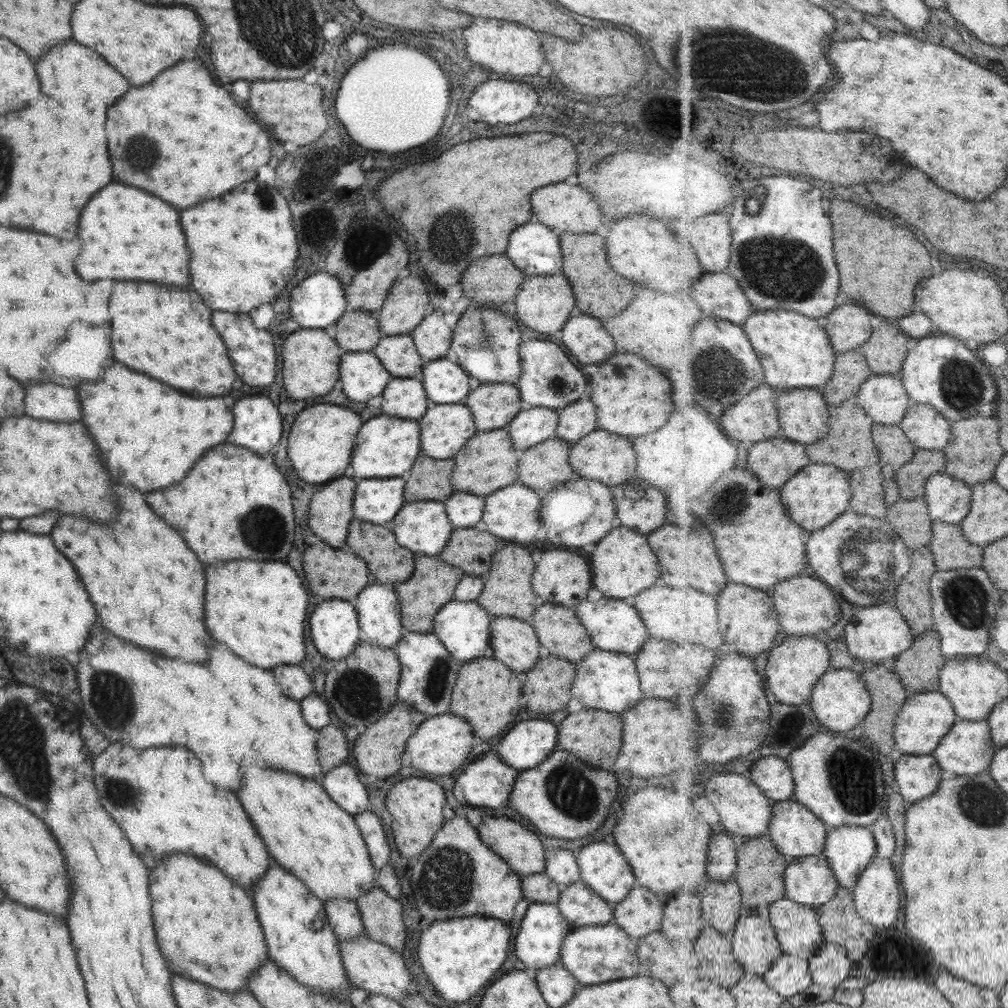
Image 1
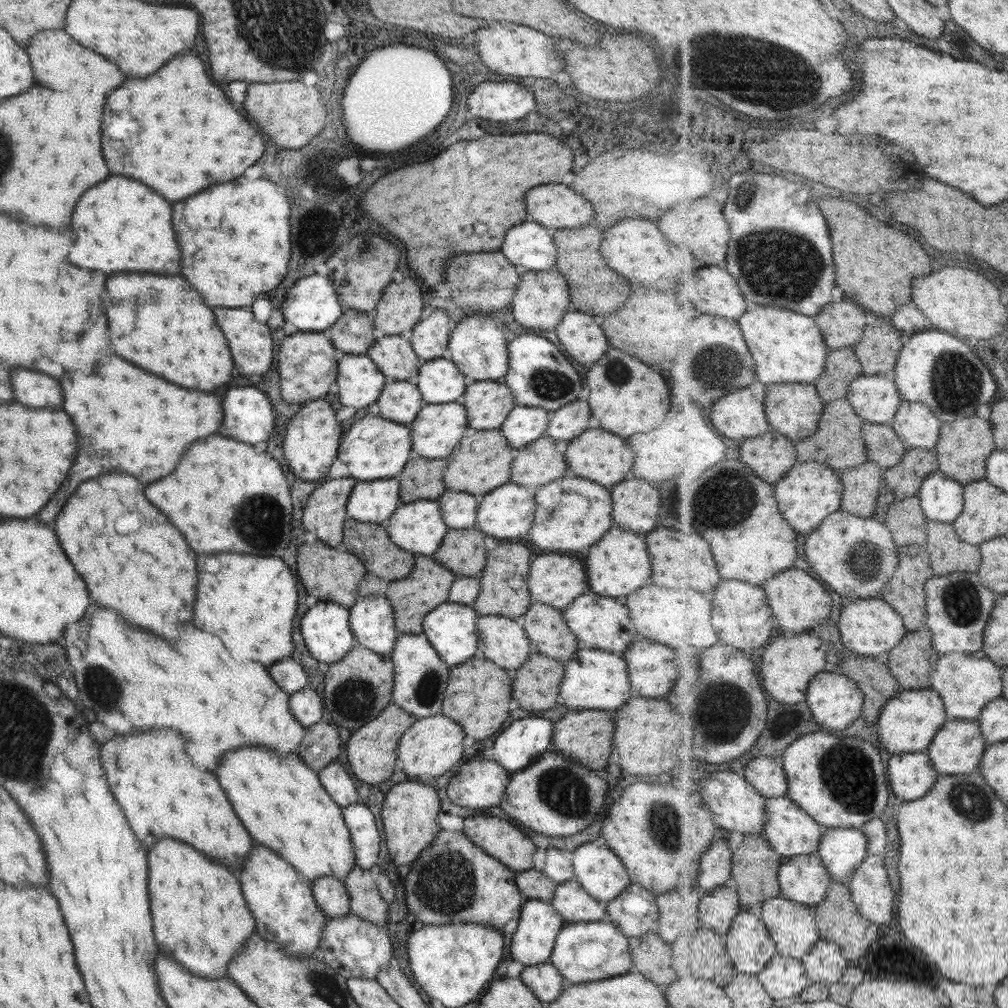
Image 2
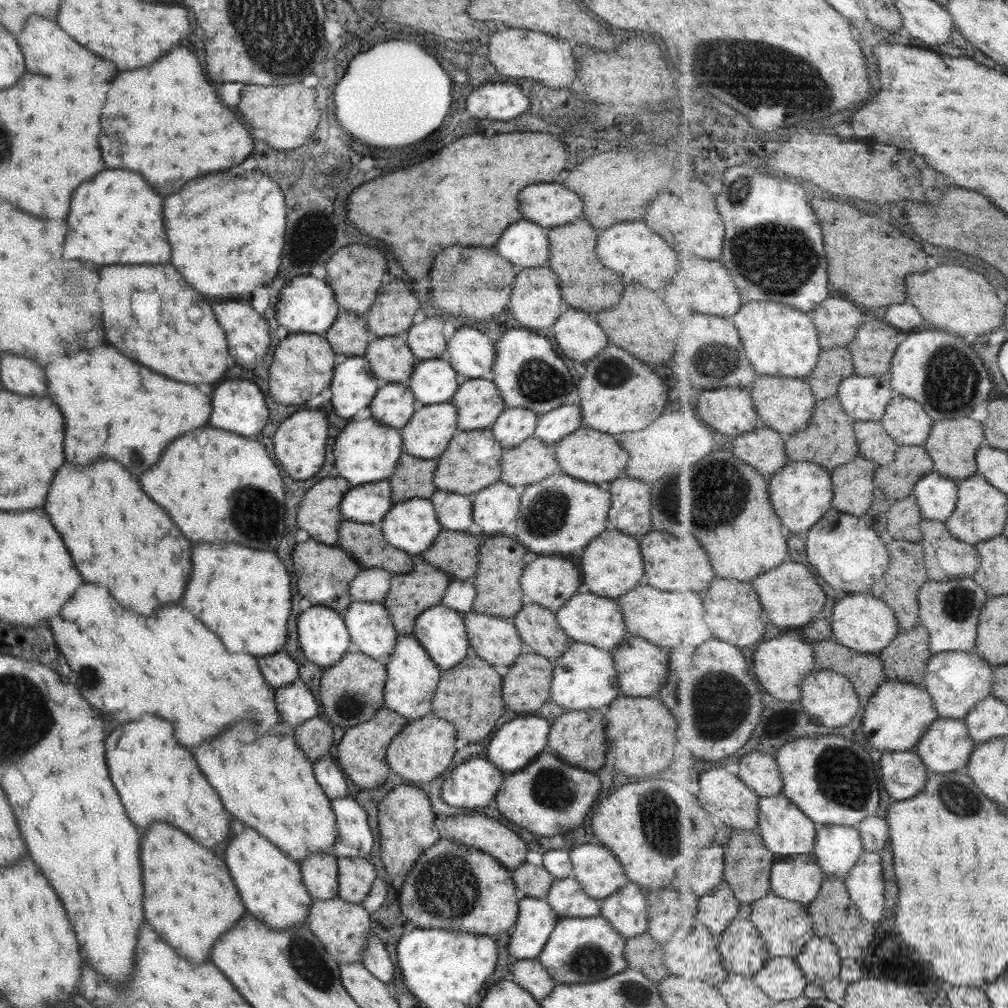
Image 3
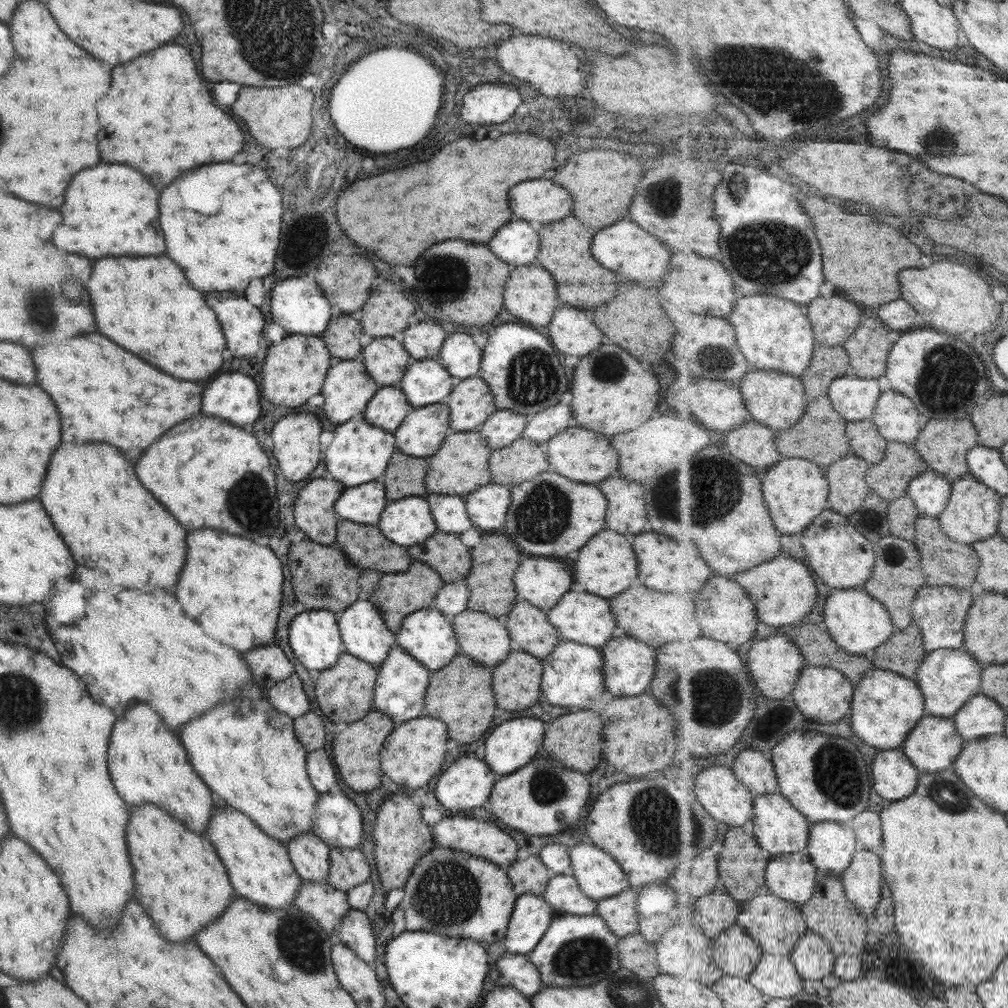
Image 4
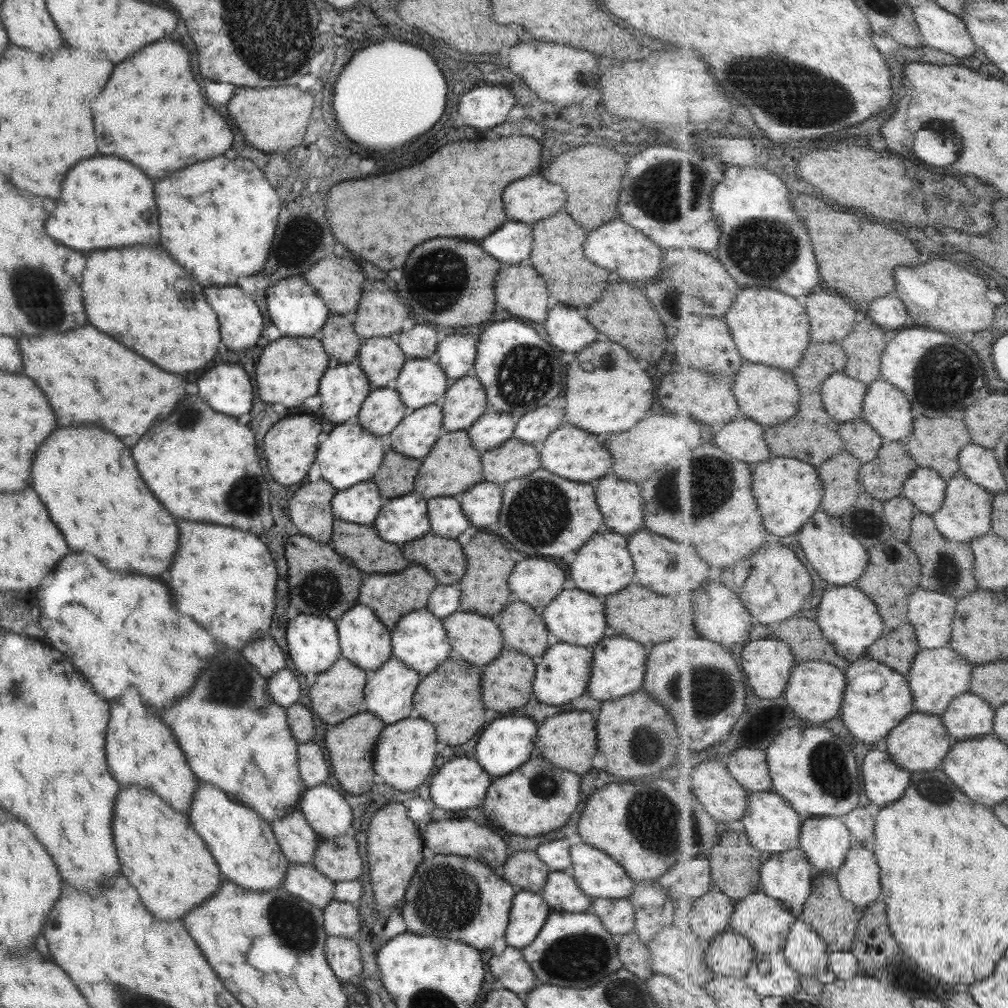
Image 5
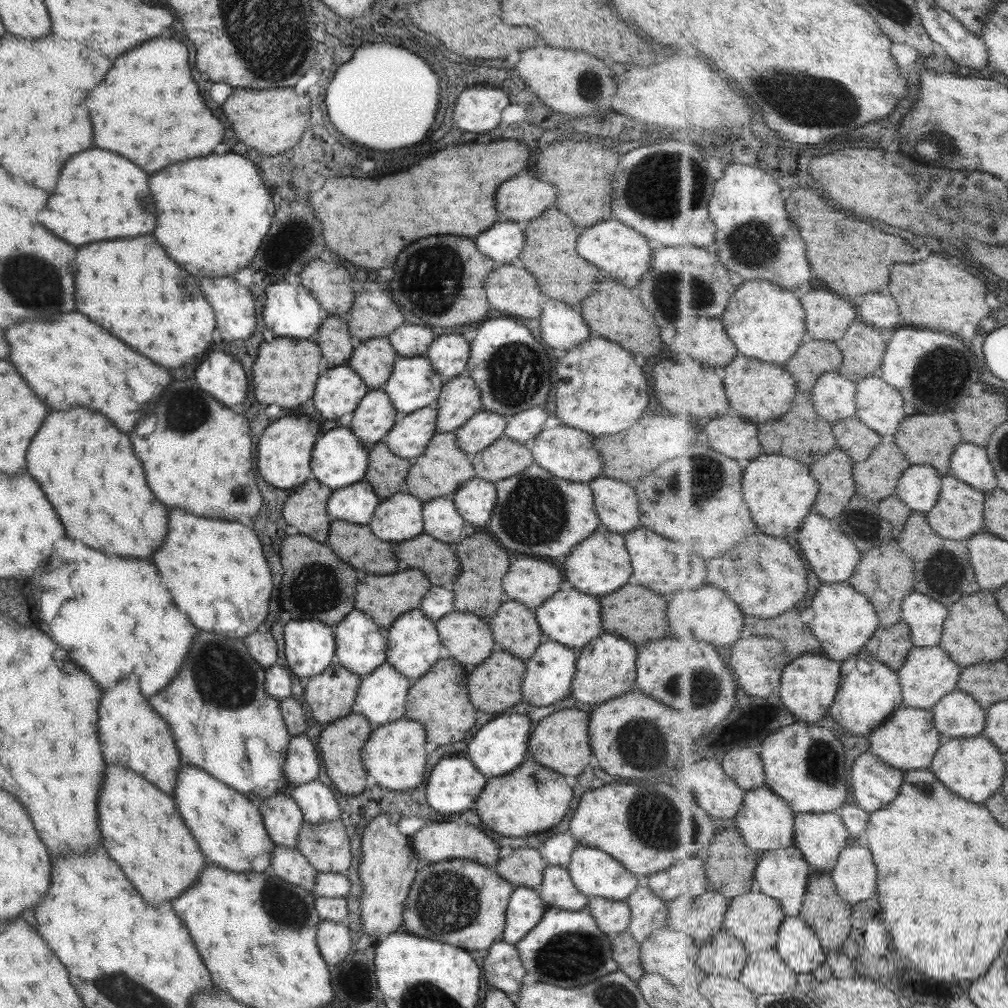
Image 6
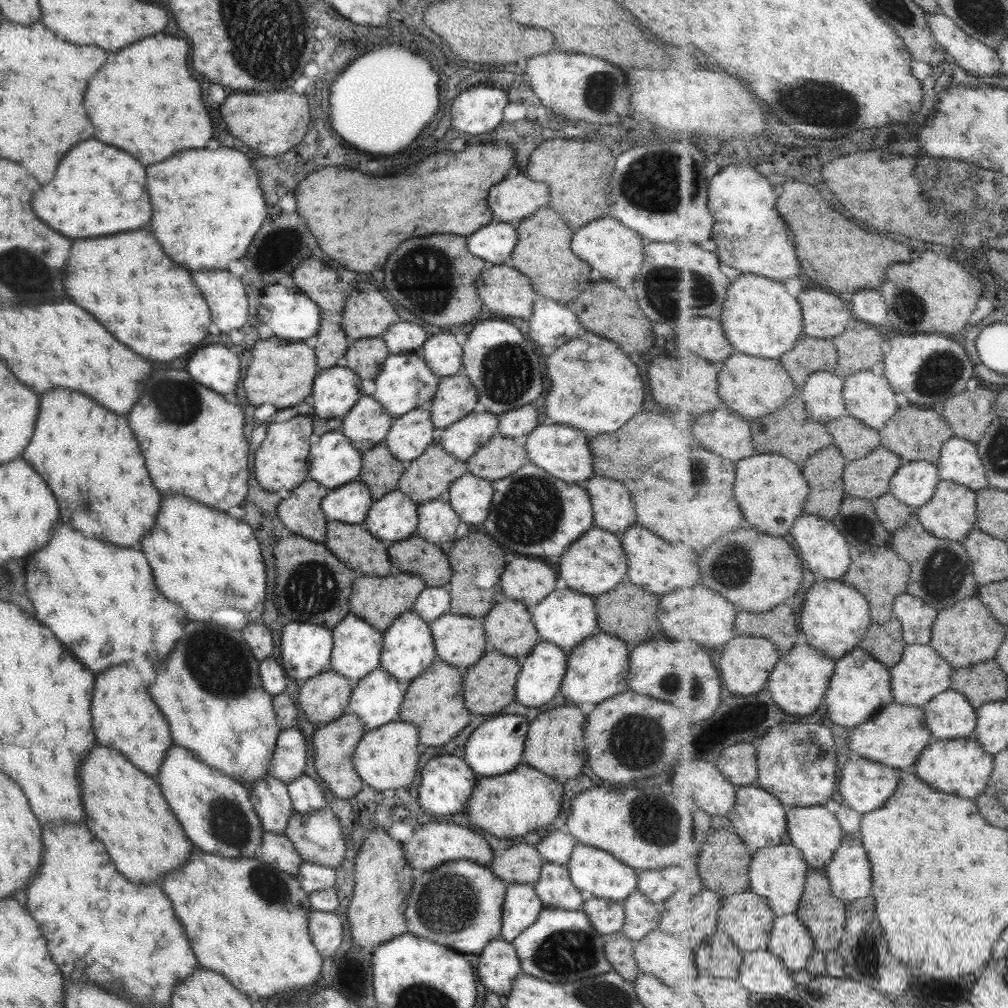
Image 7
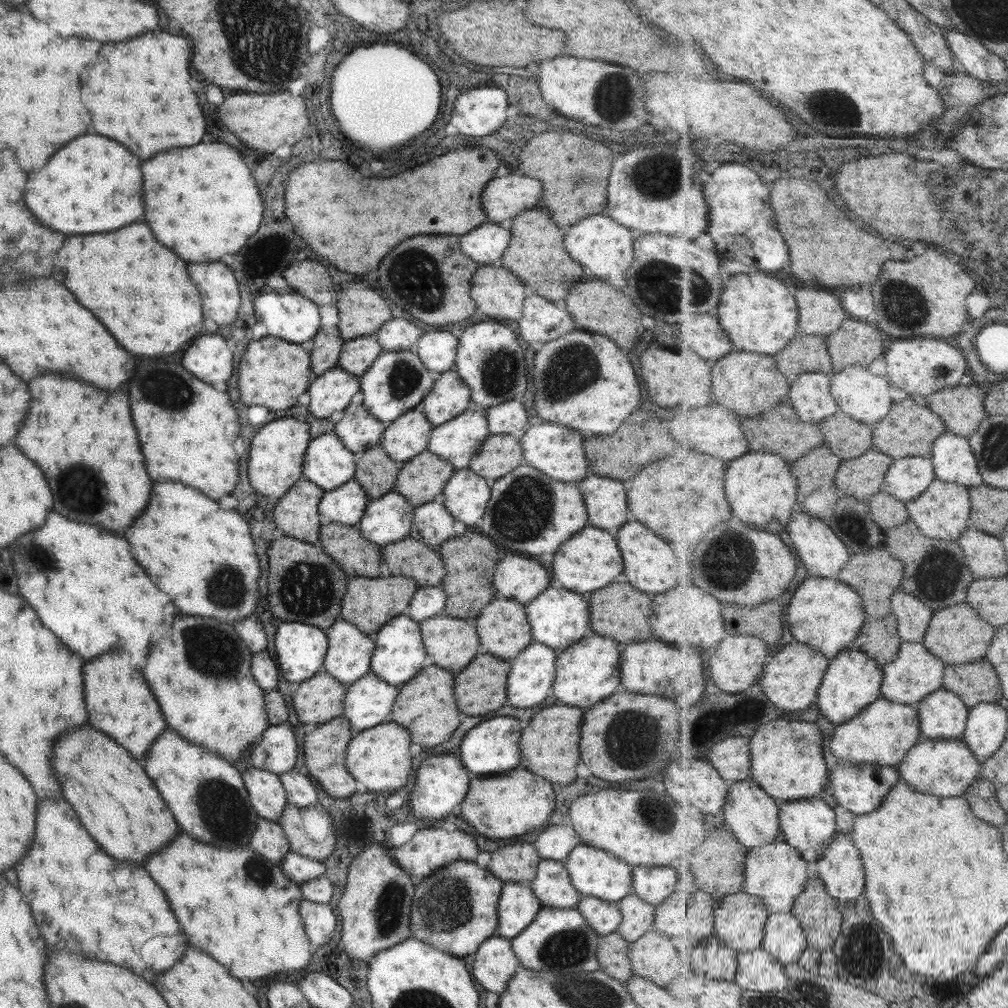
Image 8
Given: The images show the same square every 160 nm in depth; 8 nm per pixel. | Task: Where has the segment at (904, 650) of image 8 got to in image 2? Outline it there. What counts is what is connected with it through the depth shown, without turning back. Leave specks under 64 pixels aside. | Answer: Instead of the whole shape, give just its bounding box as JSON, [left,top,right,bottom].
[931,651,1003,720]

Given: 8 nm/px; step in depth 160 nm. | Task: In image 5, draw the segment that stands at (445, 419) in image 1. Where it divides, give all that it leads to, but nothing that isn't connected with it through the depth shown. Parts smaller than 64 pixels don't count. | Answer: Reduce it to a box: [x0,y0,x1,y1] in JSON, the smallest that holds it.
[389,403,442,460]

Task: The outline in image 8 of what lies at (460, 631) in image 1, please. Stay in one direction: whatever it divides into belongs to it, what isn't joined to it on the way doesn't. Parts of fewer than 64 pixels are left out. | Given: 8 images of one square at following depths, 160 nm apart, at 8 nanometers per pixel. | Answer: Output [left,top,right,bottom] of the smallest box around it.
[369,614,428,688]

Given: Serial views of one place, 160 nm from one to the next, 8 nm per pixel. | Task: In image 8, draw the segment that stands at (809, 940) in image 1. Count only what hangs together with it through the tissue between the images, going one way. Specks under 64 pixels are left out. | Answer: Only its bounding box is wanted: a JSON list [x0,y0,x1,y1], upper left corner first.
[715,890,771,953]

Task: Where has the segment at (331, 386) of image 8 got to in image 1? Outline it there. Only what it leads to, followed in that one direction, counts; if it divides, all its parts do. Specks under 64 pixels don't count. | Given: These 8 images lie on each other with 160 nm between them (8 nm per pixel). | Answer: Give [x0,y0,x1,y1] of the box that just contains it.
[339,352,390,402]

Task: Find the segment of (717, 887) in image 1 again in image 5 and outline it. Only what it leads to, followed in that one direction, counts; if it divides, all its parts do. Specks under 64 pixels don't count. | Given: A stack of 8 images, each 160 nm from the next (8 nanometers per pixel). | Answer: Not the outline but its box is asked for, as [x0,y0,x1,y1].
[691,887,737,942]

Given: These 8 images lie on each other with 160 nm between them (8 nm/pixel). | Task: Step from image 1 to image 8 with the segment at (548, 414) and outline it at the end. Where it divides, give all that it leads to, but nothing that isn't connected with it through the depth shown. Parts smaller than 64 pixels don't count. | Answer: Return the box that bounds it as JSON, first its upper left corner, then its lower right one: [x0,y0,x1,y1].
[426,407,488,470]

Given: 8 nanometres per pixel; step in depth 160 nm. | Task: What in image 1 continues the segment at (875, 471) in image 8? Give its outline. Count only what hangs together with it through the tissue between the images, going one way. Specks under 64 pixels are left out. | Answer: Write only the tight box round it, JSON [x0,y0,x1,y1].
[895,449,946,498]

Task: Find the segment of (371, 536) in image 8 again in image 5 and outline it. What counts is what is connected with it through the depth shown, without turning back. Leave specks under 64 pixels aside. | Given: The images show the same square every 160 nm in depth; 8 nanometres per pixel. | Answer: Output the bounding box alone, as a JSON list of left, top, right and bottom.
[371,491,430,545]

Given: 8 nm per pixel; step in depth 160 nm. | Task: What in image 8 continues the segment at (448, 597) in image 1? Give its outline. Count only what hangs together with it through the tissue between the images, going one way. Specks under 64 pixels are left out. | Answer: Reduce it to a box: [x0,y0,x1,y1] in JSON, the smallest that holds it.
[338,575,418,636]

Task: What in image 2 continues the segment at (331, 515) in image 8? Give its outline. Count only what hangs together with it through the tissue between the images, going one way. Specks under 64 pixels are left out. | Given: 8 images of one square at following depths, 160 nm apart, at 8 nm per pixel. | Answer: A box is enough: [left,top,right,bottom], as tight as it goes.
[345,478,400,524]

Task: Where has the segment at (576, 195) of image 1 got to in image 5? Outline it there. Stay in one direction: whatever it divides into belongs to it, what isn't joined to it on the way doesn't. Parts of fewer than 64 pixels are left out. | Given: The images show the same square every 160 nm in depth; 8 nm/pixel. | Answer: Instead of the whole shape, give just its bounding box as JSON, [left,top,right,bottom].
[501,176,565,224]

